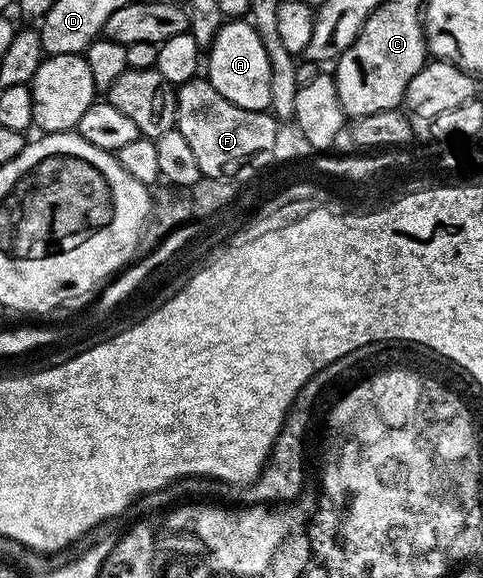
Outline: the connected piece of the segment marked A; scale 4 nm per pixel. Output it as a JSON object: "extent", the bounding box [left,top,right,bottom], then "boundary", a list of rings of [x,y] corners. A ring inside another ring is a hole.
{"extent":[204,21,270,111],"boundary":[[[226,21],[214,35],[214,42],[208,48],[210,60],[205,60],[204,71],[208,76],[208,81],[217,89],[222,96],[232,105],[240,105],[244,109],[253,111],[265,111],[270,107],[269,99],[269,61],[268,53],[265,52],[261,37],[250,21]]]}

